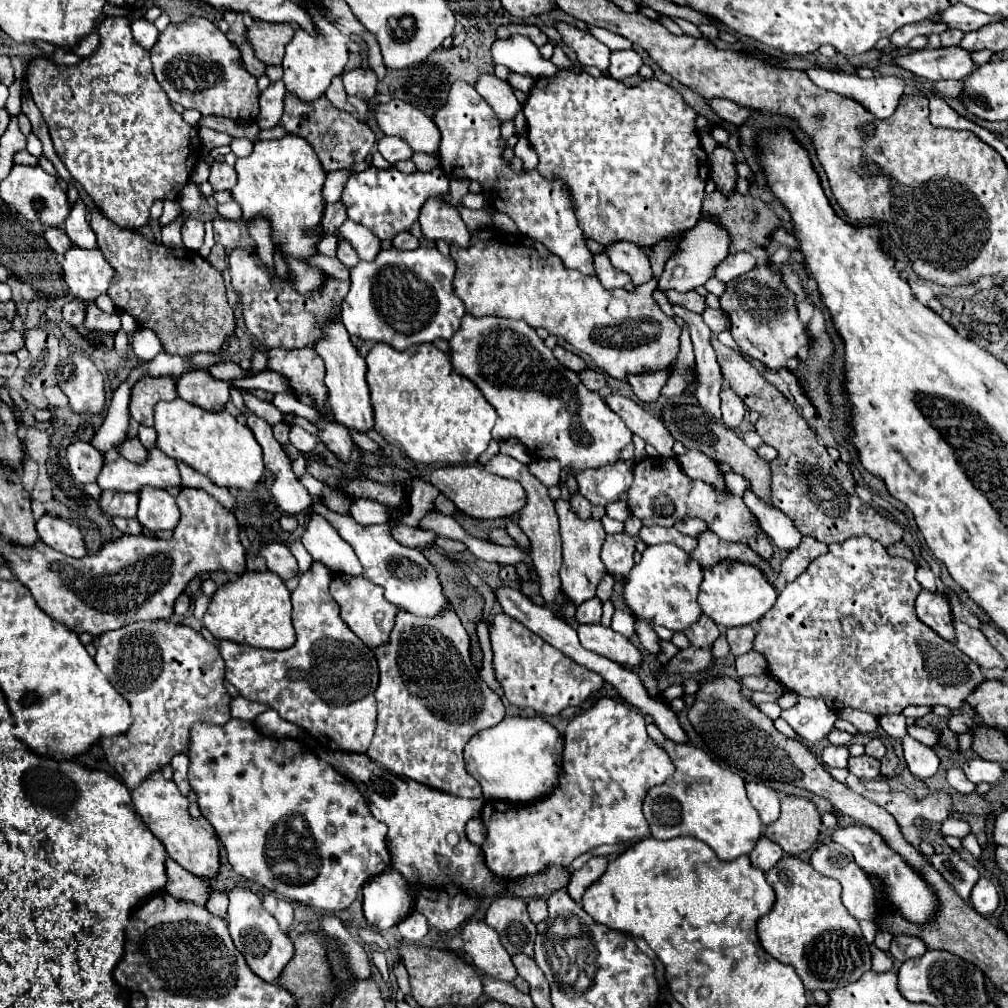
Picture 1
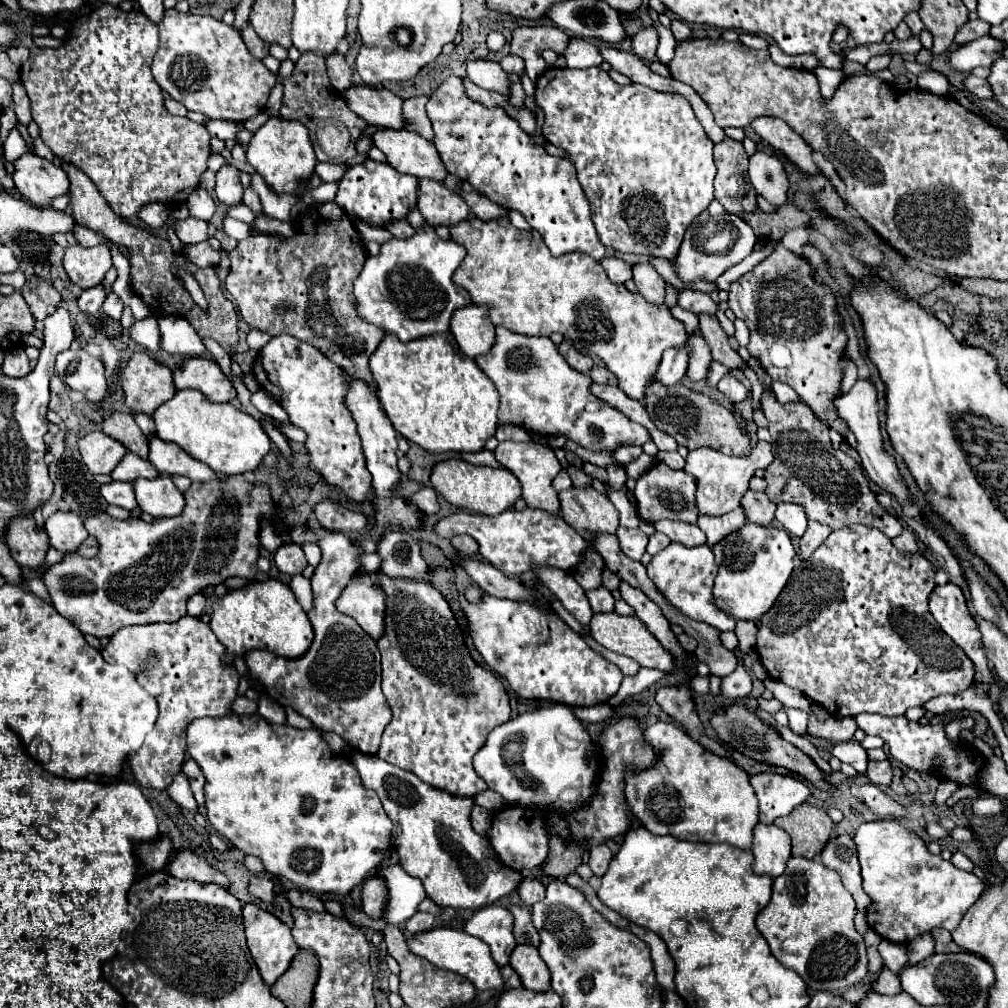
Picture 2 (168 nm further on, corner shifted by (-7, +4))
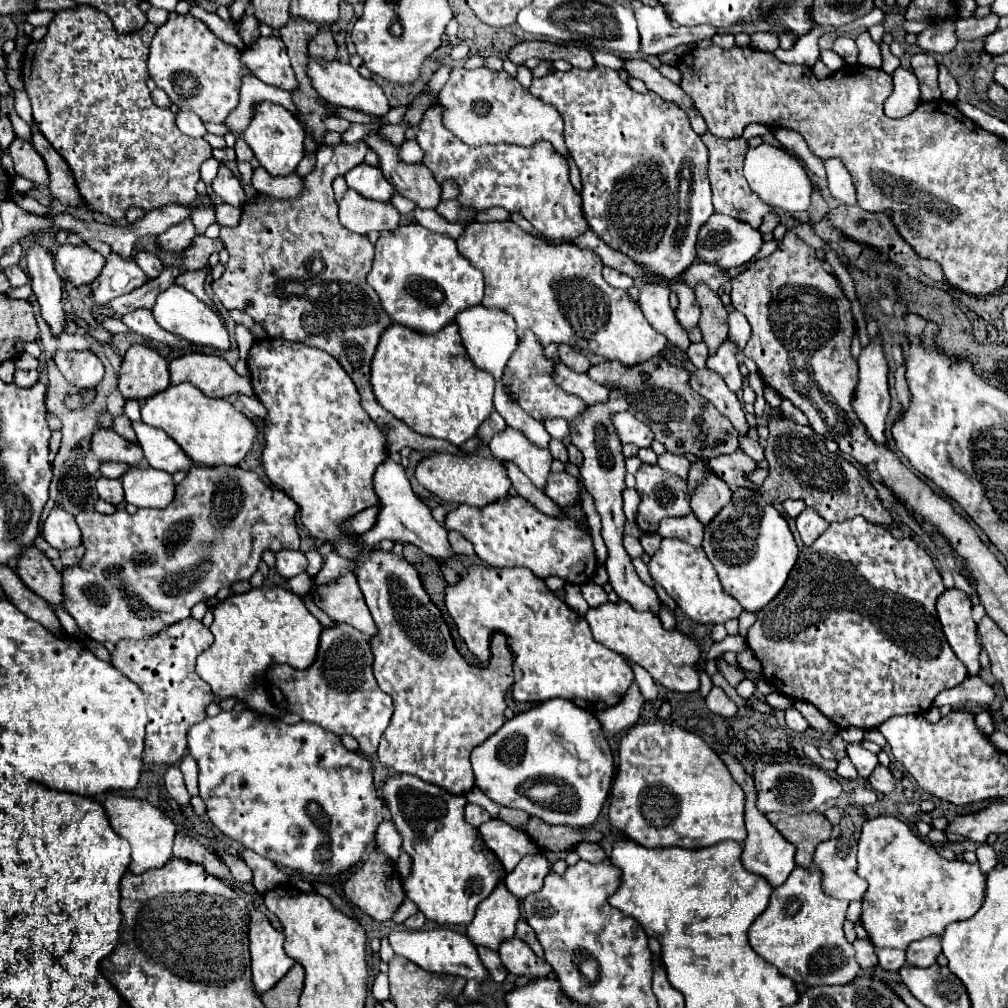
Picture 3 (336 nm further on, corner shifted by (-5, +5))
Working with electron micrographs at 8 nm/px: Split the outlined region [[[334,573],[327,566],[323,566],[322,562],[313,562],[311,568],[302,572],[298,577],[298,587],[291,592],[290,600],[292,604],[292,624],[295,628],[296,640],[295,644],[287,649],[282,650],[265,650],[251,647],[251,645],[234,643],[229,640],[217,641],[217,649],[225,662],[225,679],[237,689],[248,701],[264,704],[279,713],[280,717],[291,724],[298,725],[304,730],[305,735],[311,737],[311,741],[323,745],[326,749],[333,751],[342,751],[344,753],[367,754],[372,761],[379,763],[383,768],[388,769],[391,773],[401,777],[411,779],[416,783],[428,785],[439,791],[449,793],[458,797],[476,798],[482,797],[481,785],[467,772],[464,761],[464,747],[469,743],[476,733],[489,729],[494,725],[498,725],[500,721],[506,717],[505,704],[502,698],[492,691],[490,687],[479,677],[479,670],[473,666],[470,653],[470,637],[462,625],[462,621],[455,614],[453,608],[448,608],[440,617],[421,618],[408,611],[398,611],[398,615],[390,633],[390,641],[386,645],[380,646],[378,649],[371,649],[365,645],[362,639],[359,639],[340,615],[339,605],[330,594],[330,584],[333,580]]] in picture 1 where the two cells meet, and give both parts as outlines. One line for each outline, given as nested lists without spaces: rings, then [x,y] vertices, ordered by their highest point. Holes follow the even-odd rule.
[[[313,562],[311,568],[302,572],[300,577],[298,577],[298,587],[291,592],[290,596],[292,604],[292,624],[293,628],[295,628],[296,634],[296,640],[293,646],[282,650],[265,650],[251,647],[251,645],[234,643],[229,640],[219,640],[217,641],[216,647],[225,662],[225,679],[231,683],[231,685],[233,685],[233,687],[235,687],[239,694],[245,697],[245,699],[259,704],[264,704],[265,706],[268,706],[268,708],[275,710],[279,713],[280,717],[286,721],[290,721],[291,724],[298,725],[302,730],[304,730],[307,737],[311,735],[309,738],[311,741],[323,745],[326,749],[342,751],[344,753],[366,754],[376,729],[378,711],[374,694],[379,683],[380,671],[374,650],[367,647],[365,642],[363,642],[362,639],[359,639],[359,637],[357,637],[357,635],[347,627],[345,621],[342,619],[342,615],[340,615],[339,605],[337,605],[335,599],[333,599],[330,594],[330,584],[333,577],[334,573],[331,572],[330,569],[327,569],[327,566],[323,566],[322,562]]]
[[[448,608],[440,617],[434,618],[398,611],[390,641],[374,652],[380,671],[374,694],[378,714],[367,756],[391,773],[416,783],[458,797],[482,797],[481,785],[467,772],[464,747],[476,733],[498,725],[506,717],[506,710],[502,698],[479,677],[479,670],[473,666],[470,637],[455,610]]]

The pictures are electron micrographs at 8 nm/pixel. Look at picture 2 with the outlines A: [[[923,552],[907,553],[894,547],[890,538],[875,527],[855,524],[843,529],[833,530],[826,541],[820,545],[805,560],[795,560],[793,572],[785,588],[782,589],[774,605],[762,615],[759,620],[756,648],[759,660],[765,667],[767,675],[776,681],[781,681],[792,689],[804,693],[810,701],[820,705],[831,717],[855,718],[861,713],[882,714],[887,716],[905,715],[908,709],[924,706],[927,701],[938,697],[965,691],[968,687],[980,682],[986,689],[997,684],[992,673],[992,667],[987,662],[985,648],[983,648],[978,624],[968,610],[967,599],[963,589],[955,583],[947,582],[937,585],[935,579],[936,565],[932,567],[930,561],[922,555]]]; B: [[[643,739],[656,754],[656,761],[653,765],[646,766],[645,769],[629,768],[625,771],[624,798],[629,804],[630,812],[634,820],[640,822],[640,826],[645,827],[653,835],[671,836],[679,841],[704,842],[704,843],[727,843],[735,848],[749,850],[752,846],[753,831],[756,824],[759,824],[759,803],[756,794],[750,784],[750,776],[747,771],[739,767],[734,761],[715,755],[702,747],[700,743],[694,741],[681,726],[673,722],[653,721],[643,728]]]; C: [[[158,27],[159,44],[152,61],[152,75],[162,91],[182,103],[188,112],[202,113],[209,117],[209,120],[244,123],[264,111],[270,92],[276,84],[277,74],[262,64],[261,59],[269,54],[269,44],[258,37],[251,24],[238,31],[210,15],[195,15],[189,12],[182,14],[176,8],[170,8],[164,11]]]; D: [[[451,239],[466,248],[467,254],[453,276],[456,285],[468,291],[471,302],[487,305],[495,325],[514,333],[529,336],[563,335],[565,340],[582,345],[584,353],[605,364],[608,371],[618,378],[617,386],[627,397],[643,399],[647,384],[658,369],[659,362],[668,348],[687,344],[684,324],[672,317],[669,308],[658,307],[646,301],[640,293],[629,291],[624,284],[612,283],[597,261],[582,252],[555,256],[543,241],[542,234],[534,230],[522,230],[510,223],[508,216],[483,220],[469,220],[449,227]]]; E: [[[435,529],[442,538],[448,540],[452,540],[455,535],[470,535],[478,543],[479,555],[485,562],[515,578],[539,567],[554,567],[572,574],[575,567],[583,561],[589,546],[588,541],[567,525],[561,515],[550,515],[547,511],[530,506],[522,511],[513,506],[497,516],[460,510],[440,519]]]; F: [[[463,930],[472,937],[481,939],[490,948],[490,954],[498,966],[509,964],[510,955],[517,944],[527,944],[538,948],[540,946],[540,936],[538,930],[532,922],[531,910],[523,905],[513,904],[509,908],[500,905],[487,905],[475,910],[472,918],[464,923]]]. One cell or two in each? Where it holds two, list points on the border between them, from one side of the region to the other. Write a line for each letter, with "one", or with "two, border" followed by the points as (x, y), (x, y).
A: two, border (937, 585), (929, 594), (929, 611), (936, 624), (969, 659), (976, 680)
B: one
C: two, border (239, 31), (247, 50), (260, 60)
D: one
E: one
F: two, border (509, 908), (513, 919), (512, 931), (517, 943)

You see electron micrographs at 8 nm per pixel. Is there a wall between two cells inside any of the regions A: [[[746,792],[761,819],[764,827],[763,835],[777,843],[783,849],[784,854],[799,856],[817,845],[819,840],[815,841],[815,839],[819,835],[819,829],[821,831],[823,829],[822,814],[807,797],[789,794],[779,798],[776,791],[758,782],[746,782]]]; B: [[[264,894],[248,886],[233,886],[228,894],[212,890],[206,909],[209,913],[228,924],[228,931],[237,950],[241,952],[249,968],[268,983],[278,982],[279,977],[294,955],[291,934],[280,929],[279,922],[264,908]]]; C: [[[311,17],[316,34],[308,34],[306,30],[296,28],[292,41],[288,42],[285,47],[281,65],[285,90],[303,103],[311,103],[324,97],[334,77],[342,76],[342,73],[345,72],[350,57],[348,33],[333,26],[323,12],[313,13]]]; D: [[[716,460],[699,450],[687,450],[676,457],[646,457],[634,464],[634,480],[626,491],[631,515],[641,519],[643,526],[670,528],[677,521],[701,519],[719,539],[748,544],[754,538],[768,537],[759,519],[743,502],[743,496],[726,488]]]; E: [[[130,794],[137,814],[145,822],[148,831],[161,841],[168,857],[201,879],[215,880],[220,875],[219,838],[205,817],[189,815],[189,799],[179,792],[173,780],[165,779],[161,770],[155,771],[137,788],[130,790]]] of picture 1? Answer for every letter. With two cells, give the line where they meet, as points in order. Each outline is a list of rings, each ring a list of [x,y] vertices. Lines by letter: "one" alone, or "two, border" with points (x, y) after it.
A: two, border (780, 798), (778, 816), (764, 827)
B: two, border (228, 894), (227, 909), (228, 923)
C: one
D: two, border (675, 457), (684, 474), (691, 478), (704, 480), (714, 487), (725, 488)
E: one

